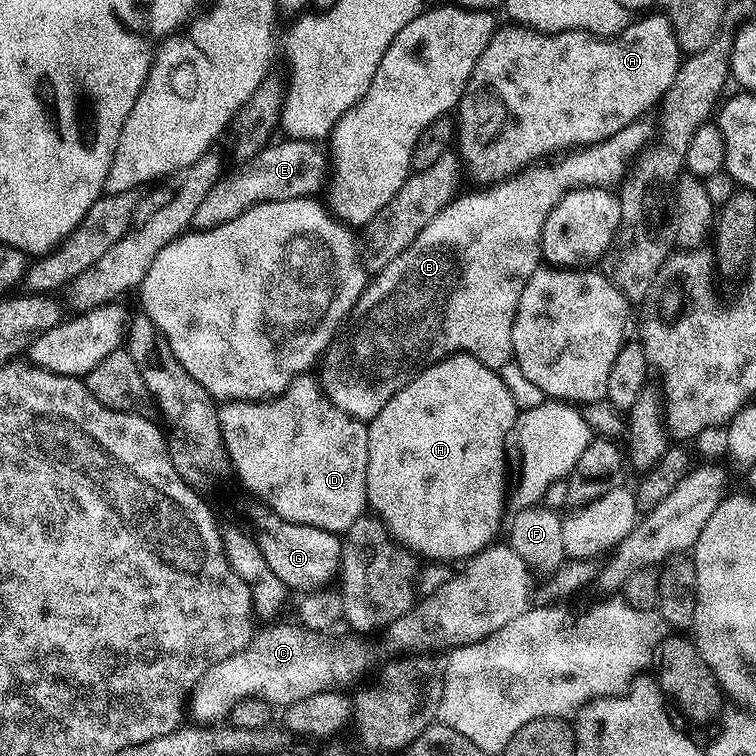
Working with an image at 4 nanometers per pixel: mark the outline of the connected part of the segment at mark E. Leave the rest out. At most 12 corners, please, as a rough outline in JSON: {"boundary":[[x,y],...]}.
{"boundary":[[284,138],[217,180],[197,229],[255,204],[312,198],[330,176],[319,143]]}

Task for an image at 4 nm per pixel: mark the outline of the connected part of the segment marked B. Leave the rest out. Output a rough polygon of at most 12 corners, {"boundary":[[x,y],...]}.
{"boundary":[[644,118],[457,195],[375,273],[324,395],[371,422],[424,368],[513,363],[542,226],[619,185]]}

